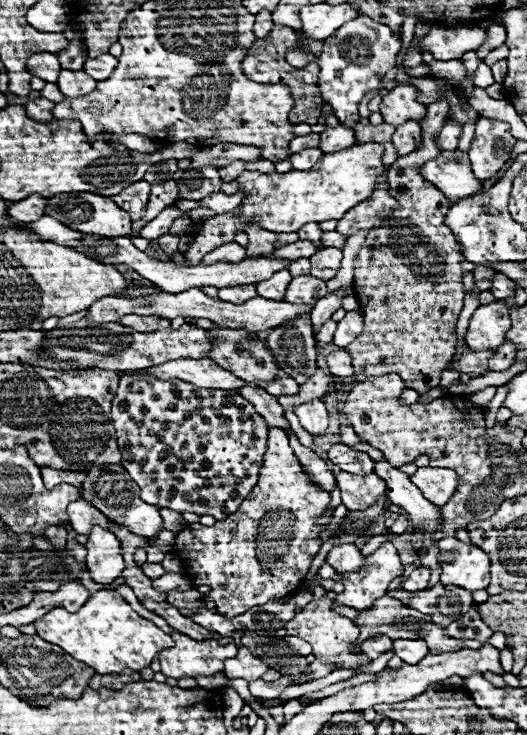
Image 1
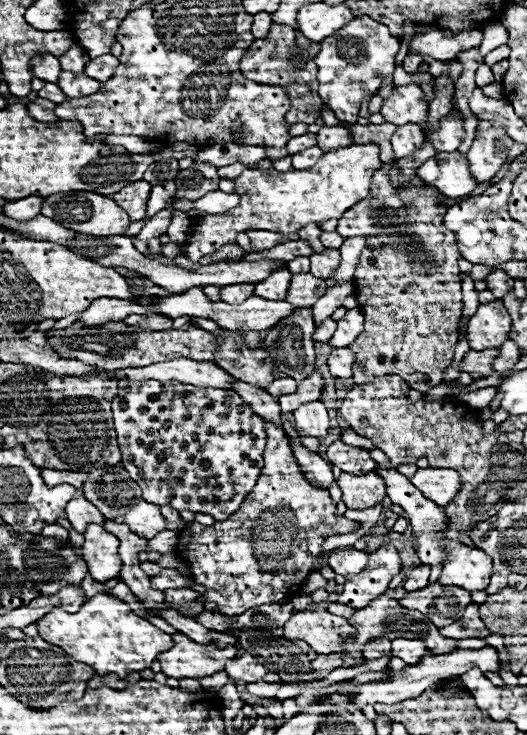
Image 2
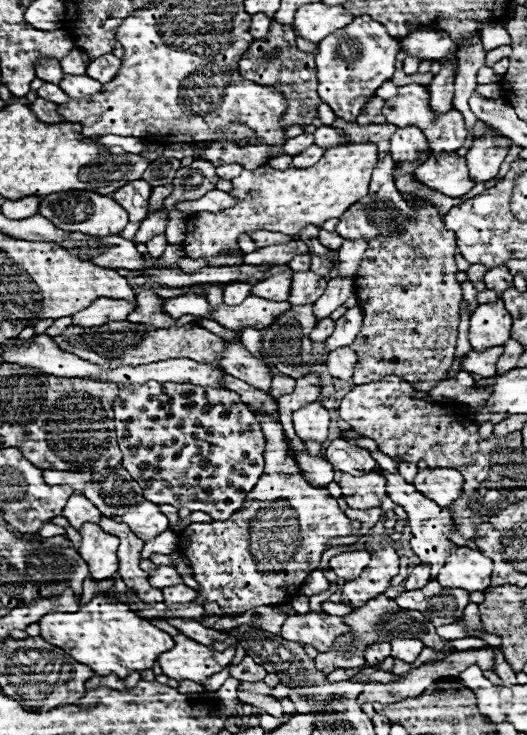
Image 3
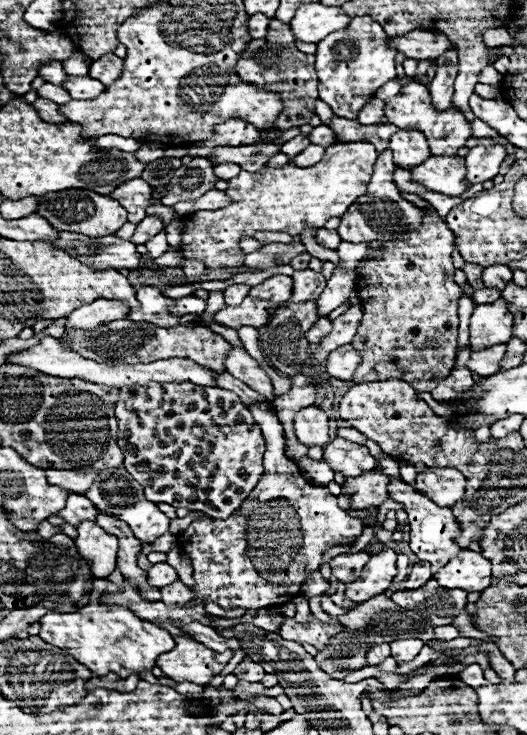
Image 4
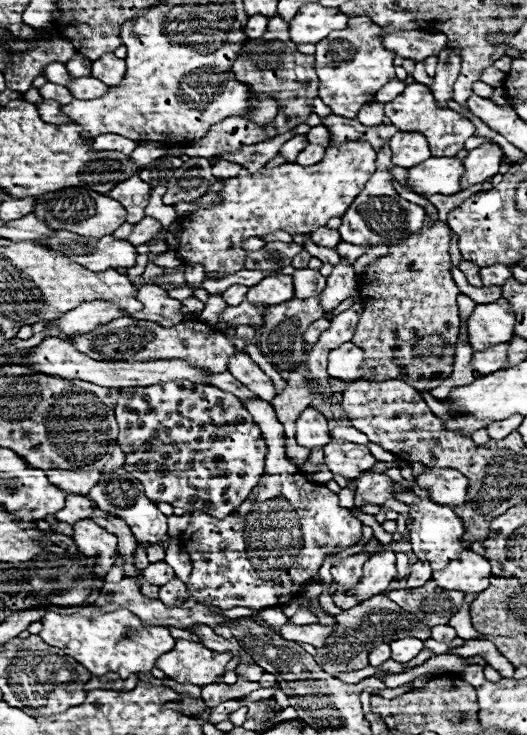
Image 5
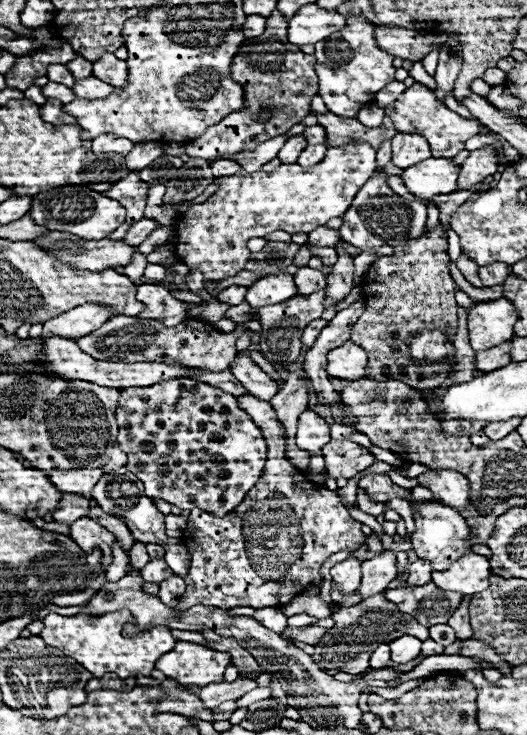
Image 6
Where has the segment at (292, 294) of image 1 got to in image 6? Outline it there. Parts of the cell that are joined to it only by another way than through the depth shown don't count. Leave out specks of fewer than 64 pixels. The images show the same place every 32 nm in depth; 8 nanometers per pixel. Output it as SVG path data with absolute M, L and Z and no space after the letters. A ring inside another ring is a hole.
M310 266L298 268L298 272L294 274L294 282L298 286L300 296L308 296L314 294L318 288L326 288L326 276L320 270L314 270Z

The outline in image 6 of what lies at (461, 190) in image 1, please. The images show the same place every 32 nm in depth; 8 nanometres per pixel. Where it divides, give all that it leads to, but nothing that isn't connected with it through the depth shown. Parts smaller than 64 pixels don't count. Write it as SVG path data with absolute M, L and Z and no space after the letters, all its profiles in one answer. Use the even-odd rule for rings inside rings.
M426 160L406 168L400 178L410 194L430 200L438 194L454 192L458 172L460 168L452 160Z

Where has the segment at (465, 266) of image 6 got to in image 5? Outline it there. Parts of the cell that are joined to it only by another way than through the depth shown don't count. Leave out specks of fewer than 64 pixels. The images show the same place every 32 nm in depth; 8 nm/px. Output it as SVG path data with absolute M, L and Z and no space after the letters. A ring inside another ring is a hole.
M460 260L460 264L458 264L458 268L464 272L464 276L468 278L468 282L472 284L472 286L482 286L482 282L480 282L480 276L478 276L478 272L480 272L480 268L474 264L474 262L470 262L470 260Z

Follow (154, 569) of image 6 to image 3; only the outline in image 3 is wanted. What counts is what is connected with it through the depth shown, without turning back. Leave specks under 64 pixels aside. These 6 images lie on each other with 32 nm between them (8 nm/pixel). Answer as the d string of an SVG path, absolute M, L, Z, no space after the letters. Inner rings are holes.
M156 566L156 570L150 572L148 582L150 582L150 586L162 590L164 586L174 586L176 582L182 584L182 578L176 572L176 568L172 568L172 566Z

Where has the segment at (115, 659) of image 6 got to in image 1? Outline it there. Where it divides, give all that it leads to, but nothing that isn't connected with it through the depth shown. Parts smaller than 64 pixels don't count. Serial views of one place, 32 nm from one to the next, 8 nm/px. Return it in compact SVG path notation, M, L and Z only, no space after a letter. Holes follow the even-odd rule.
M112 590L92 594L78 612L56 608L44 618L36 620L34 626L42 640L64 648L72 658L92 666L98 674L122 674L126 668L142 670L150 666L158 652L174 646L170 634L162 632L150 620L138 616L130 604Z

